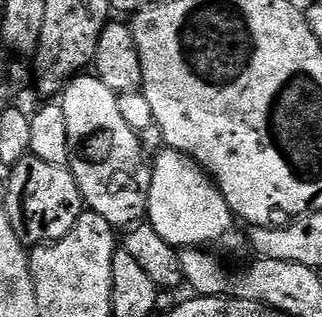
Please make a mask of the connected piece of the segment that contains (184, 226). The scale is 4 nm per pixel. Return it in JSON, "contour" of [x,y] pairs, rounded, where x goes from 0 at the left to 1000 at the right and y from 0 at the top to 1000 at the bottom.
{"contour":[[[506,467],[484,486],[494,489],[475,508],[450,688],[488,744],[547,782],[655,782],[668,773],[730,789],[752,763],[758,773],[758,741],[752,751],[730,729],[730,675],[627,524],[556,473]]]}

